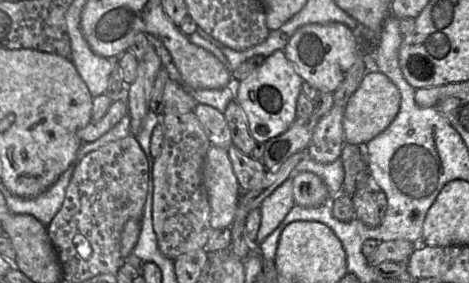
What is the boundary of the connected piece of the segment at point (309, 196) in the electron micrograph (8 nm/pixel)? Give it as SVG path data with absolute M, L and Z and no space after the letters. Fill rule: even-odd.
M301 172L293 180L293 198L296 205L317 207L328 199L328 190L322 179L312 172Z

